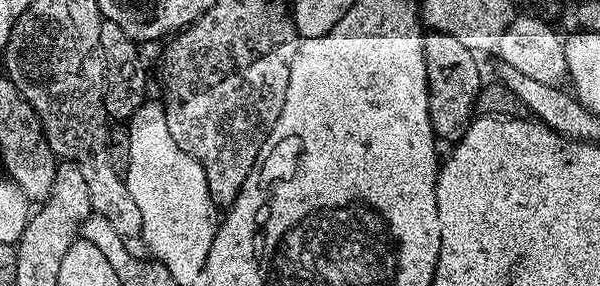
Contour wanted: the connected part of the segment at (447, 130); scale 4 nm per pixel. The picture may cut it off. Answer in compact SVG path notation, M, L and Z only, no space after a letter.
M430 31L424 34L424 61L428 69L428 93L430 94L428 97L428 113L435 136L443 144L453 145L461 141L464 133L468 133L471 123L476 118L474 106L476 105L477 95L480 94L484 86L482 71L478 68L478 59L479 56L470 51L468 45L456 41L456 37L452 37L448 33Z

